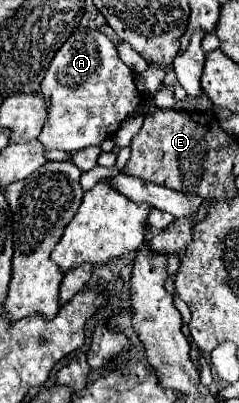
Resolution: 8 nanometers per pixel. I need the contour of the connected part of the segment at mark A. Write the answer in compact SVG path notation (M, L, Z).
M75 30L53 56L41 82L41 94L49 102L49 118L39 134L47 150L83 150L111 138L121 122L135 114L143 102L133 72L117 56L115 44L99 30Z

